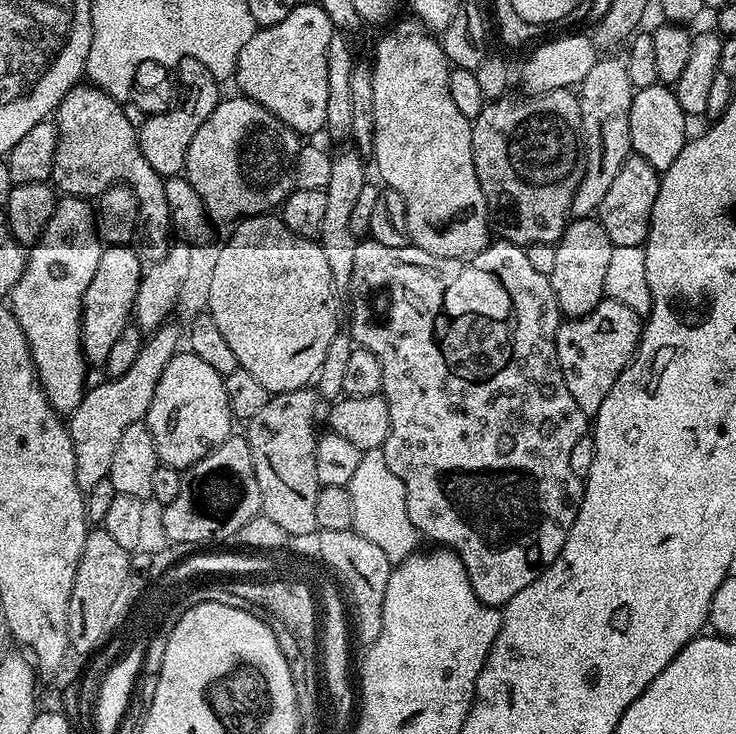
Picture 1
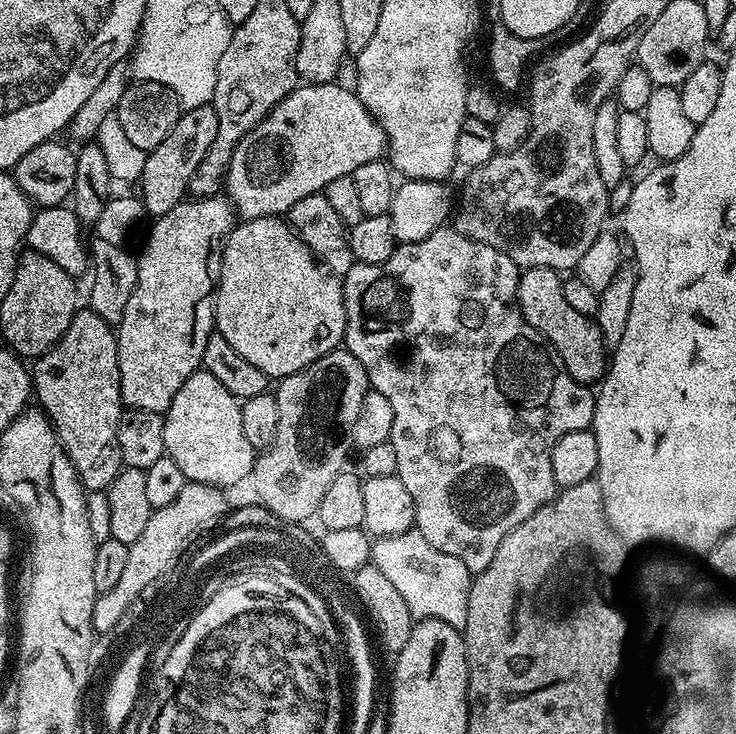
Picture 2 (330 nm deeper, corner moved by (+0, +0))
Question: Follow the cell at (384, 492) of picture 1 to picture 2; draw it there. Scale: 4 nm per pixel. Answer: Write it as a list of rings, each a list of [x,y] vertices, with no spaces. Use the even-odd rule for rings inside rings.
[[[414,526],[402,534],[377,536],[372,540],[372,558],[370,561],[398,589],[398,594],[410,606],[410,614],[416,620],[437,620],[446,622],[454,628],[466,626],[468,613],[468,595],[472,585],[473,573],[453,558],[442,554],[426,542],[426,538]]]

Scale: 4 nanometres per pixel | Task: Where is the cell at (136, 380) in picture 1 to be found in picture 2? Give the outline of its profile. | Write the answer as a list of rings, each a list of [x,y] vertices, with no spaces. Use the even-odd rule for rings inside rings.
[[[220,194],[185,198],[174,210],[155,217],[151,223],[148,241],[136,261],[140,281],[134,286],[134,294],[130,294],[130,302],[126,302],[126,314],[122,314],[115,333],[120,393],[125,405],[163,414],[174,402],[174,394],[178,394],[182,382],[203,365],[206,338],[214,330],[214,297],[220,283],[224,243],[234,227],[234,209]]]

